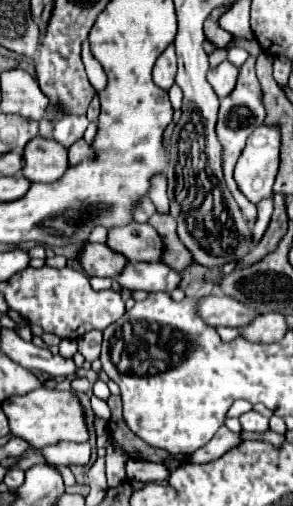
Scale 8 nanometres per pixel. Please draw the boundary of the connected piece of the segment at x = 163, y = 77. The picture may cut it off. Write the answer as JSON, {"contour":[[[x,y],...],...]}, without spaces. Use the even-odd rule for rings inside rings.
{"contour":[[[172,42],[156,60],[152,78],[156,86],[160,86],[162,90],[168,90],[174,84],[174,76],[176,76],[176,54],[174,54],[174,42]]]}

